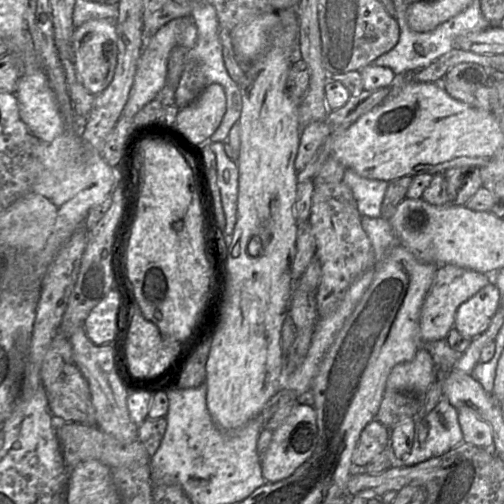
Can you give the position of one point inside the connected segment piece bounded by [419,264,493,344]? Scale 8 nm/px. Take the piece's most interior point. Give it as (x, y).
(452, 285)

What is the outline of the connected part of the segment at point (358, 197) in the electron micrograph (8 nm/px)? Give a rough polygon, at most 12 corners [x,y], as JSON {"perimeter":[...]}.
{"perimeter":[[346,169],[362,216],[380,217],[389,182],[361,177]]}

